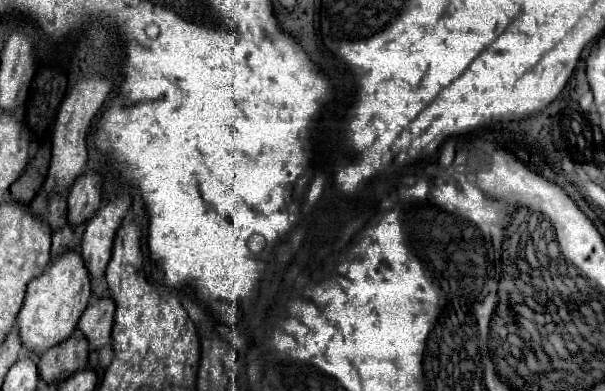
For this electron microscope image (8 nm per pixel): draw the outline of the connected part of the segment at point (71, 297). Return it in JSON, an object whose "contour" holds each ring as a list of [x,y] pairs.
{"contour":[[[68,251],[62,257],[54,259],[40,277],[30,281],[26,289],[24,305],[20,307],[16,317],[16,329],[22,345],[32,355],[42,355],[54,345],[66,341],[76,331],[78,319],[88,307],[90,297],[92,297],[92,287],[80,253]]]}

